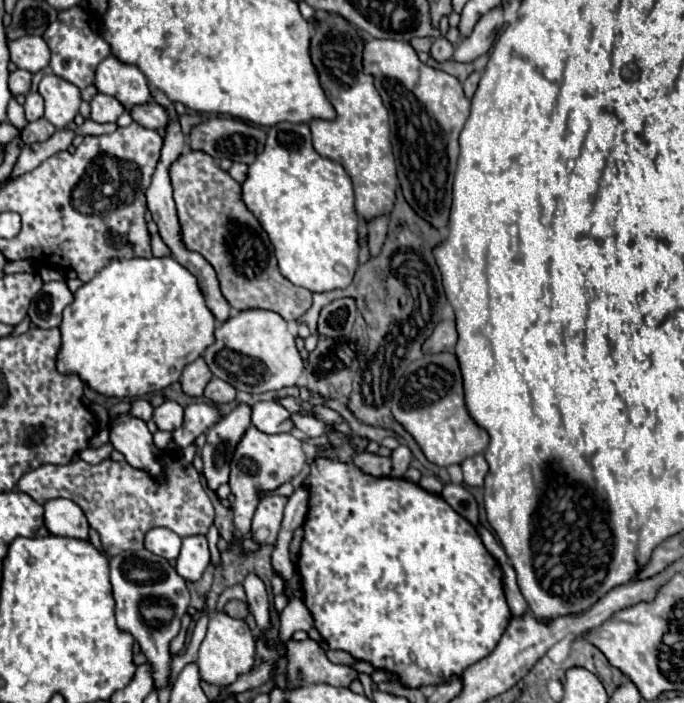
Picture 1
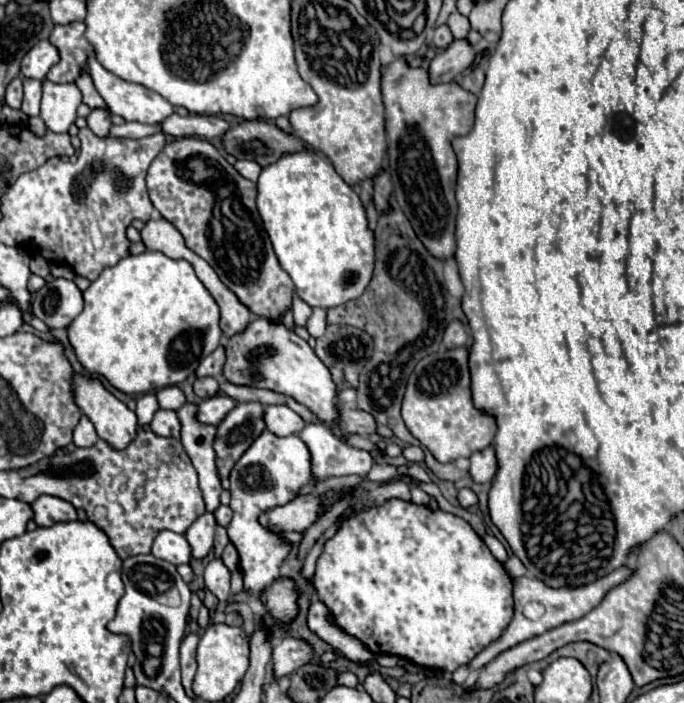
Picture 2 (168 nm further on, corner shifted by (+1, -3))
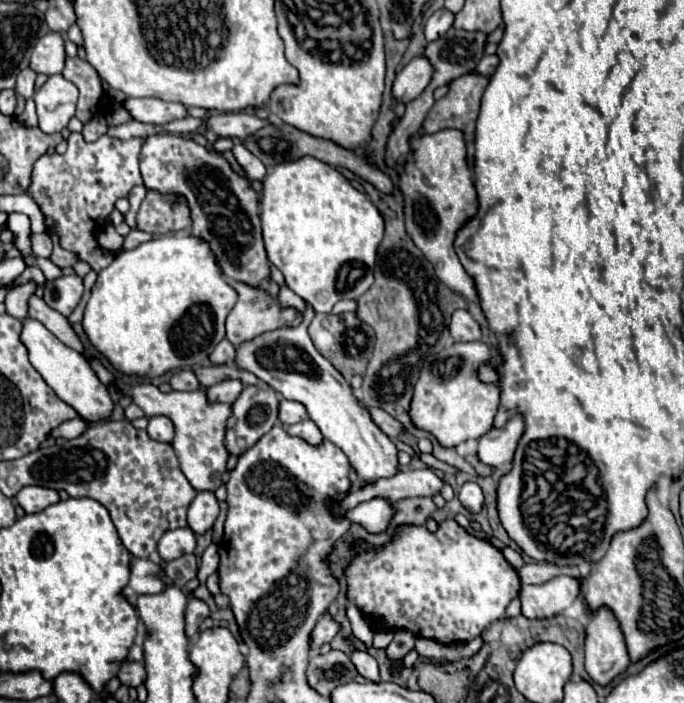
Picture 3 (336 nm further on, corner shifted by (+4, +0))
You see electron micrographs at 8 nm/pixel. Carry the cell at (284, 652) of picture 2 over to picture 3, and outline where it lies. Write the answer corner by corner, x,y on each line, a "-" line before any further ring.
328,612
326,616
322,616
322,620
316,624
312,632
312,648
320,648
322,644
330,642
338,632
340,632
340,624
334,620
334,614

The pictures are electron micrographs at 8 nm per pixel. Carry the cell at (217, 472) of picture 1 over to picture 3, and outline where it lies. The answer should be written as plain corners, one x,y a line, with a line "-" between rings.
268,384
244,386
232,410
226,430
226,448
230,454
240,456
278,422
276,390

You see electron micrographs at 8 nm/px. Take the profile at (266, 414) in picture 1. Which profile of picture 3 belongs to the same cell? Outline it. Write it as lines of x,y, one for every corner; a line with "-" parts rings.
280,398
280,422
282,424
296,424
296,422
302,422
308,418
308,412
306,408
300,404
300,402
294,402
294,400
286,400
286,398

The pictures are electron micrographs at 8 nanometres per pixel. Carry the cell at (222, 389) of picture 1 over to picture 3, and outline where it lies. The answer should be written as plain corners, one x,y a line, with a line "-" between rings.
178,370
170,378
172,390
198,390
198,378
192,370

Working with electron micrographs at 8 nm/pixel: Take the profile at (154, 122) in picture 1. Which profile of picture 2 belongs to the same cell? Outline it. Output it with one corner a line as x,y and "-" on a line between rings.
173,113
169,115
169,119
165,119
165,123
161,123
161,129
165,135
177,137
177,139
181,137
211,139
211,137
221,137
229,129
229,123
211,115
189,113
187,117
181,117

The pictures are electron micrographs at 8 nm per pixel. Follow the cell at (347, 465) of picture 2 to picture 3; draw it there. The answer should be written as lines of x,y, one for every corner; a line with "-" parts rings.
309,418
298,422
298,424
294,424
294,426
286,426
286,432
288,432
290,436
304,438
304,440
310,442
310,444
321,444
322,442
322,434
320,434
318,426

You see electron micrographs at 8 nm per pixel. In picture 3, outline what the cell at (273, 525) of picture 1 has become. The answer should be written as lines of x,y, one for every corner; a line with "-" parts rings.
402,468
396,476
392,478
382,478
374,484
368,484
364,488
352,488
350,494
342,500
340,508
348,510
356,506
358,502
370,500
374,496
382,496
388,500
402,500
410,496
434,496
440,494
444,486
444,480
438,478
430,468
426,470
412,470
412,468

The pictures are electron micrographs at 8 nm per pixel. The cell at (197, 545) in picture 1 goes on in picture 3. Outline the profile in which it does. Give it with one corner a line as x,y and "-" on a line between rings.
198,492
188,508
188,526
196,534
204,534
212,528
216,516
218,516
218,500
212,492

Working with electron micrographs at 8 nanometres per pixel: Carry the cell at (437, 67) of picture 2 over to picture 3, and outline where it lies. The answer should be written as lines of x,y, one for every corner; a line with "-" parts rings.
416,56
408,62
394,78
392,84
392,100
400,100
408,104
410,100
418,98
432,78
432,66
424,56

